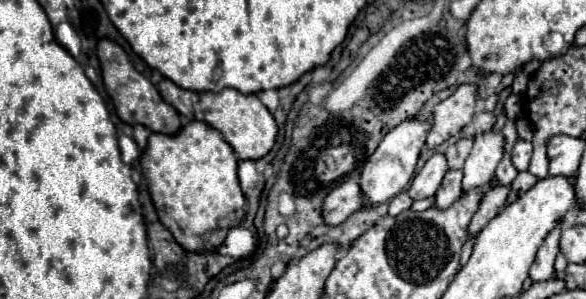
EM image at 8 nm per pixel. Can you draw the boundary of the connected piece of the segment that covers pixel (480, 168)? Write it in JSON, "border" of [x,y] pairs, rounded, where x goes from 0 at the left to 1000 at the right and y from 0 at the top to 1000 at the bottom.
{"border":[[[828,441],[811,462],[807,502],[790,548],[790,602],[787,642],[800,642],[811,629],[824,629],[838,609],[841,575],[858,528],[858,448],[855,441]]]}

